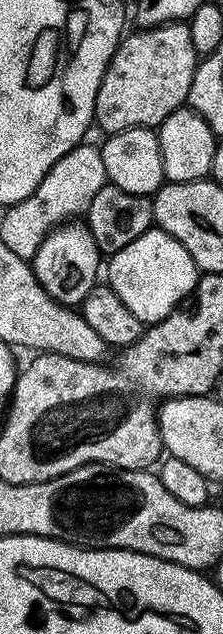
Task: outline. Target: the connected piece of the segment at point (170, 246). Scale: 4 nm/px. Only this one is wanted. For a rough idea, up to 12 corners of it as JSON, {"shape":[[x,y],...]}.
{"shape":[[156,226],[112,255],[105,276],[147,326],[201,275]]}

